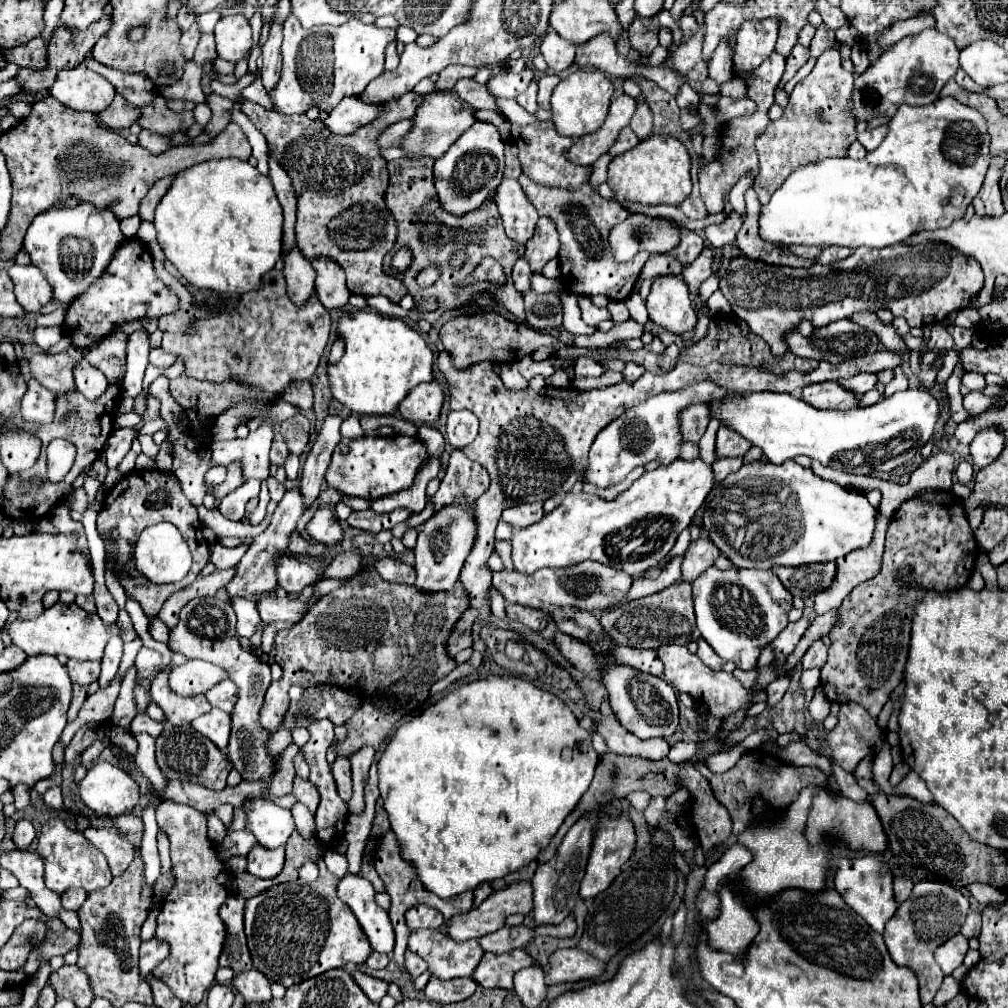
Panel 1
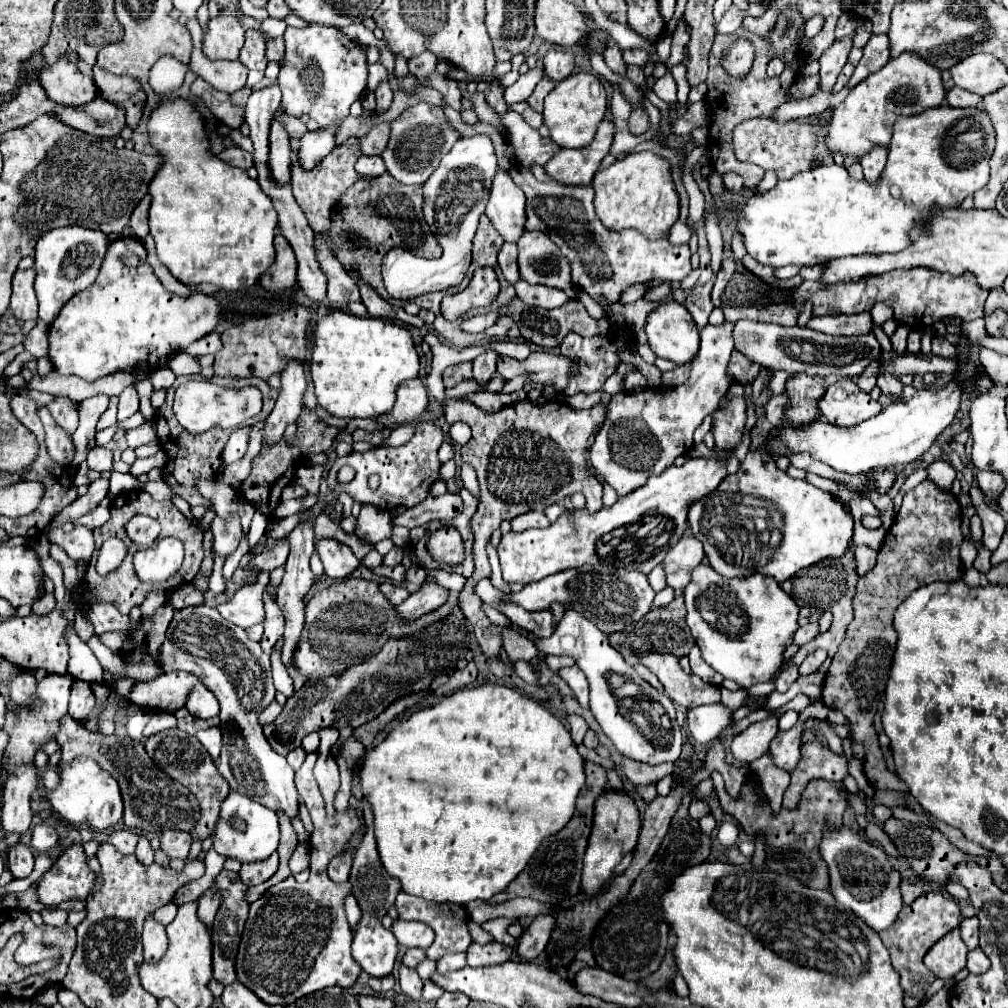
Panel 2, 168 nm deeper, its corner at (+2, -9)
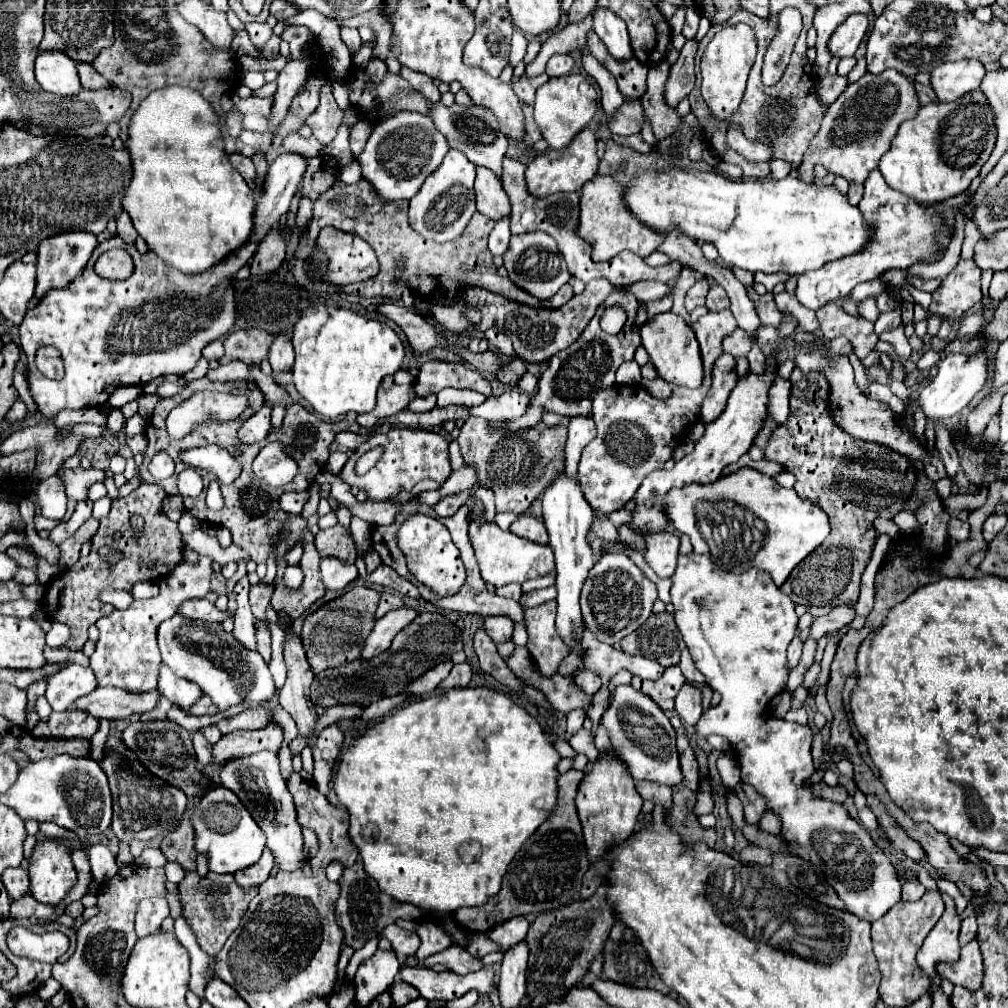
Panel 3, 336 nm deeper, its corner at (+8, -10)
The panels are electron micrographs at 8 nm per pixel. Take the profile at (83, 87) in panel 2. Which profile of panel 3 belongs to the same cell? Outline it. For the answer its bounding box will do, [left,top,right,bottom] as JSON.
[36,50,82,96]

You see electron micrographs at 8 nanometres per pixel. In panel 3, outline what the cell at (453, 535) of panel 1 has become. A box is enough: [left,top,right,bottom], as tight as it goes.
[360,606,416,660]

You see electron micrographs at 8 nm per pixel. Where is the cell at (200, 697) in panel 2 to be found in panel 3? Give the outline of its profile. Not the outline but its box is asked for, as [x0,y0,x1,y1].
[158,662,202,708]

